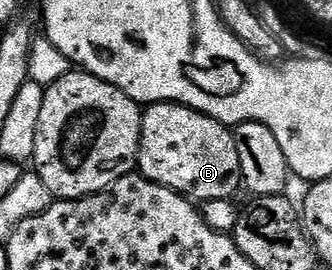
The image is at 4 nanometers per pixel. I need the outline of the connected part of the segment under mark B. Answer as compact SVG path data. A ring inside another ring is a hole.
M150 104L141 117L140 175L194 201L227 200L242 187L239 153L226 125L183 104Z

